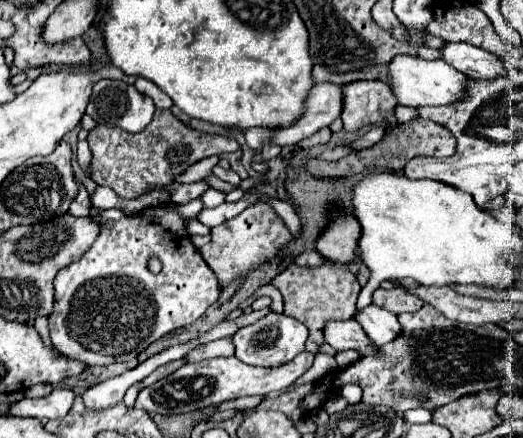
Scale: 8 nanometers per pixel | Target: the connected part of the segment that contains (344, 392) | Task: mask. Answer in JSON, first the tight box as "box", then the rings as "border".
{"box":[339,386,363,404],"border":[[[343,386],[339,394],[343,398],[347,398],[349,404],[359,404],[361,402],[361,396],[363,396],[363,390],[359,390],[359,386]]]}

